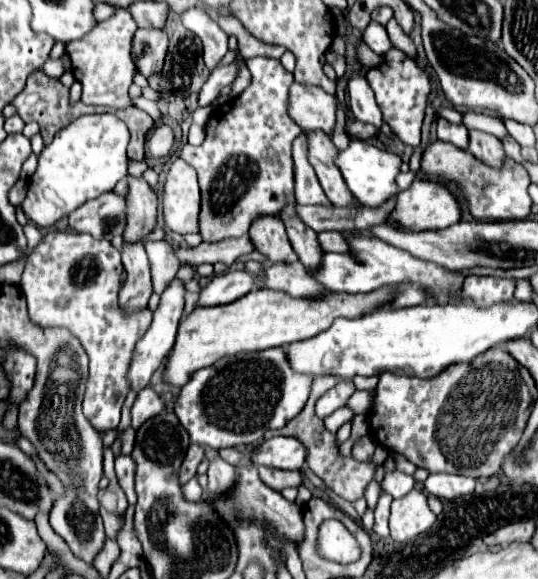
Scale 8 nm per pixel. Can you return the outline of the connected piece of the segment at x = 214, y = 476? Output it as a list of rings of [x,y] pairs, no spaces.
[[[205,448],[205,458],[209,460],[209,470],[207,470],[207,476],[209,476],[209,492],[225,492],[225,488],[229,484],[233,484],[233,472],[235,468],[229,466],[217,450],[211,450],[211,448]]]

